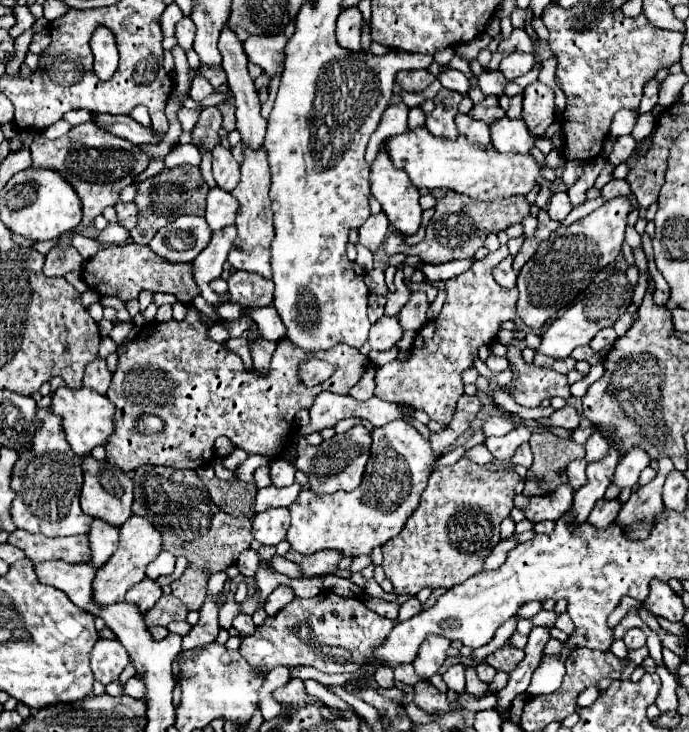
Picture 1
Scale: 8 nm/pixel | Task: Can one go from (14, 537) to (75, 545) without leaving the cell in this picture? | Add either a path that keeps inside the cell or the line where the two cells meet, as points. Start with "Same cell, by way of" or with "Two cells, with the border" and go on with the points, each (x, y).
Same cell, by way of (22, 543), (46, 549), (71, 544)

